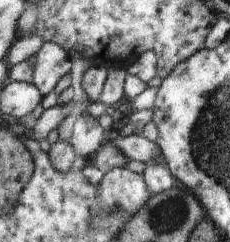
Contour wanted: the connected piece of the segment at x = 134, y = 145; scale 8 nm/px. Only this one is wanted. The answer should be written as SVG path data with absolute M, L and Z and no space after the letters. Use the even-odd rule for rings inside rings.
M109 131L106 141L113 143L129 161L139 160L145 164L149 161L158 162L161 152L160 146L155 141L135 134L119 137L117 133L118 131Z

